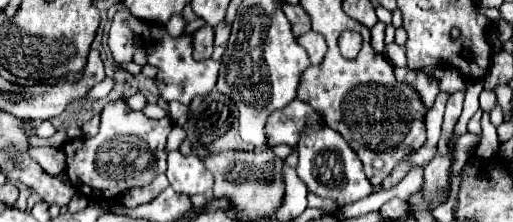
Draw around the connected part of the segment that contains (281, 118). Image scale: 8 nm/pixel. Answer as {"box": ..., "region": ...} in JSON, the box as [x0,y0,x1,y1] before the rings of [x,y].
{"box":[265,100,321,146],"region":[[[293,100],[289,106],[273,112],[267,122],[265,122],[265,134],[267,134],[267,144],[277,146],[277,144],[287,144],[295,146],[299,140],[297,134],[297,124],[305,126],[307,122],[317,122],[321,116],[305,102]]]}

